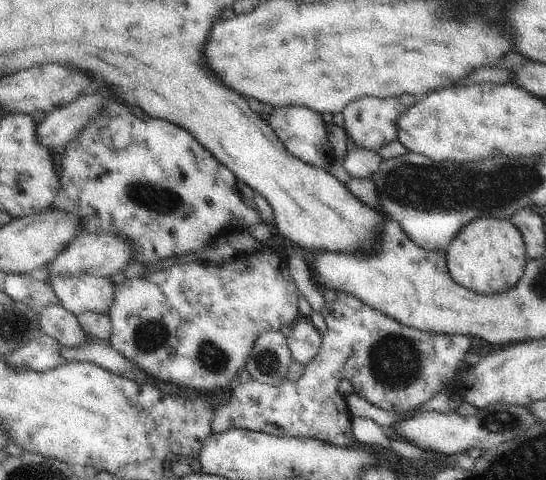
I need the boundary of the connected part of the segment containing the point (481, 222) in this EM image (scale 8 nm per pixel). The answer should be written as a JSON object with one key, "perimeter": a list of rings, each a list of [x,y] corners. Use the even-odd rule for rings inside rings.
{"perimeter":[[[491,217],[472,220],[461,228],[447,248],[446,258],[449,274],[459,286],[487,296],[515,288],[523,278],[528,261],[525,240],[519,228],[515,228],[510,219]]]}

